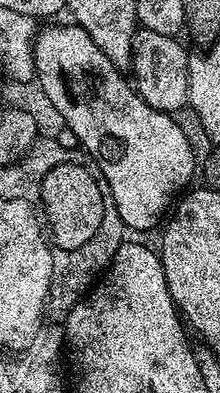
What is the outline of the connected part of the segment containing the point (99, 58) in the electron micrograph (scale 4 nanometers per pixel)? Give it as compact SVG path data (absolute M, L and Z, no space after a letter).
M67 22L56 23L45 31L43 28L37 34L34 49L35 78L40 79L40 87L44 90L45 97L52 102L53 109L64 118L63 126L72 130L79 146L83 149L85 147L96 158L111 206L112 203L116 206L115 214L123 221L125 228L148 231L156 222L161 222L160 214L173 206L177 196L189 186L187 183L191 181L192 174L195 171L197 174L198 159L196 163L192 143L171 114L152 108L140 96L136 87L128 79L128 83L124 80L125 72L113 65L110 57L106 57L106 53L98 49L98 45L94 45L86 29L82 29L75 22Z

